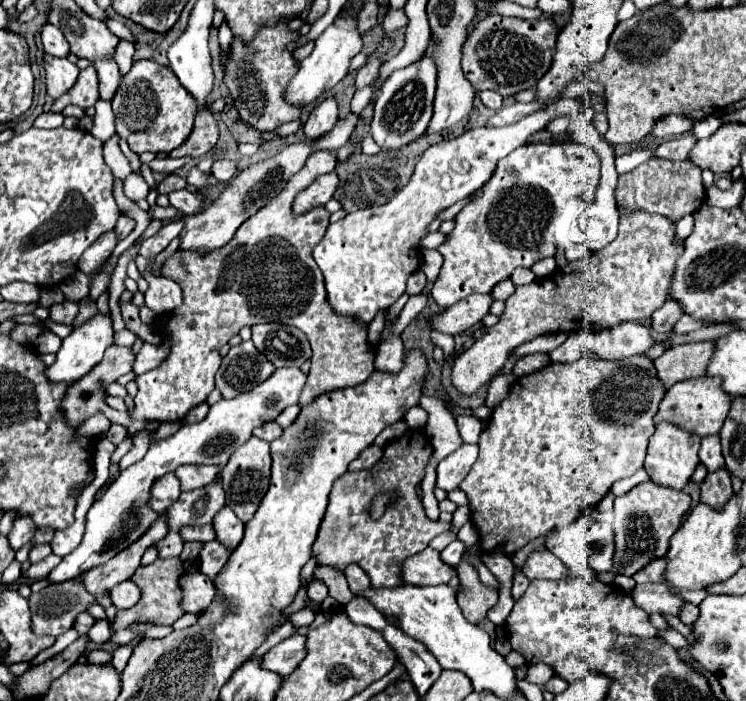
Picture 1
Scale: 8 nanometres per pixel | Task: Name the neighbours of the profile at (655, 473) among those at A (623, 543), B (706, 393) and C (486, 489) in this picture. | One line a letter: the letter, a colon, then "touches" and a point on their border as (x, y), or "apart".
A: touches (664, 486)
B: touches (680, 428)
C: touches (647, 445)

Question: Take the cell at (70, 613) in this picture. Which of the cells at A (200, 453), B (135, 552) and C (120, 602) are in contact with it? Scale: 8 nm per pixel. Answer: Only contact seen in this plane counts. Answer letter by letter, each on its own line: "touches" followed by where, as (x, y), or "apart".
A: touches (65, 580)
B: touches (88, 590)
C: apart

